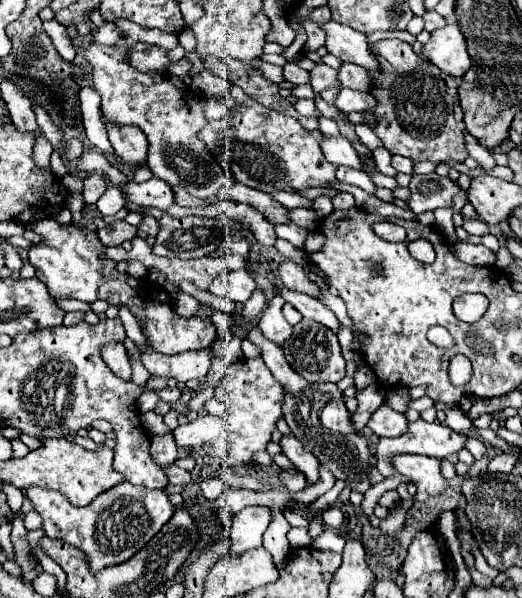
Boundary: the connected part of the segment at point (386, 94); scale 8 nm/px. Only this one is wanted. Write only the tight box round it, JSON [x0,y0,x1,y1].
[364,39,468,163]

